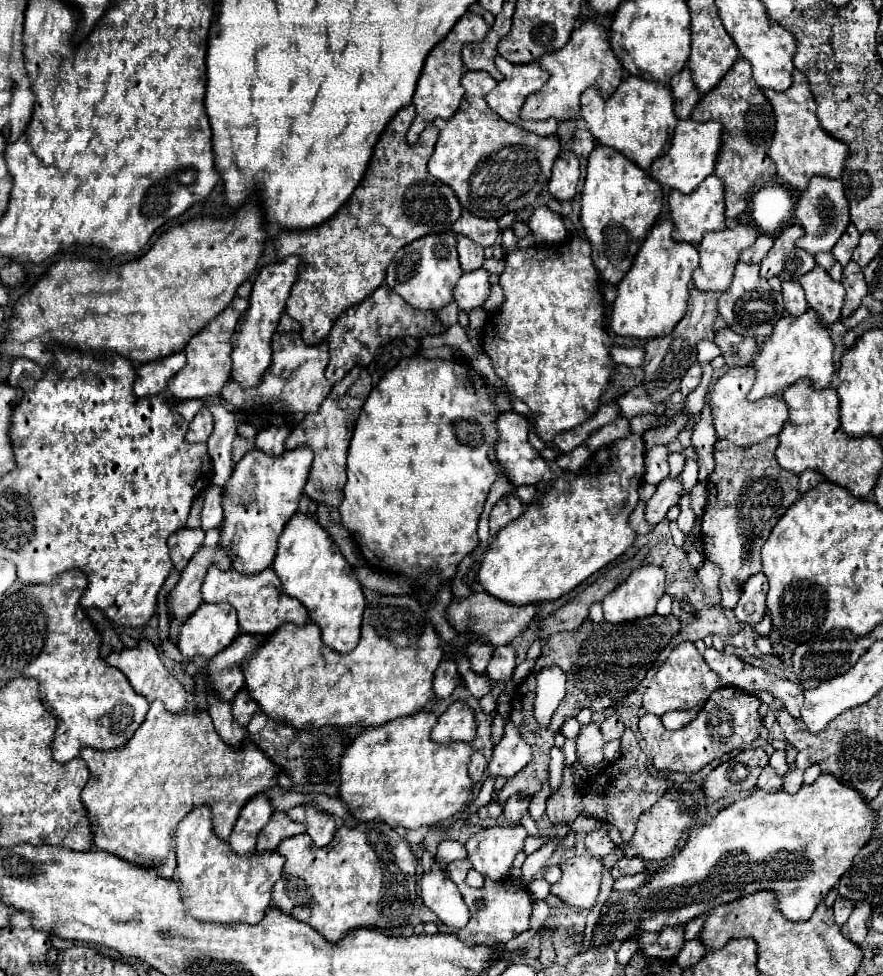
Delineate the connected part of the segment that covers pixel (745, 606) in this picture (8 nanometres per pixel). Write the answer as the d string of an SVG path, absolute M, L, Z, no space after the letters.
M763 573L753 575L739 597L737 607L733 609L739 623L757 623L765 613L765 597L767 597L767 577Z

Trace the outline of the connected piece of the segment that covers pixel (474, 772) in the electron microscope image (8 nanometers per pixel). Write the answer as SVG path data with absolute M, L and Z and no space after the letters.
M477 749L477 751L473 753L471 763L469 763L469 773L471 773L471 777L473 777L473 781L475 781L475 783L481 783L481 781L483 781L485 769L487 769L485 753L483 753L483 749Z

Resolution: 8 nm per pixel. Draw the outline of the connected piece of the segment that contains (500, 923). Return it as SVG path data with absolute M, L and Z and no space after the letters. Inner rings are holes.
M466 858L464 860L454 861L450 863L446 871L451 880L456 883L463 895L463 901L469 905L469 911L471 911L471 921L463 927L463 929L451 929L439 921L435 921L439 925L439 931L441 933L449 933L449 935L455 935L457 939L461 939L463 943L467 945L505 945L507 941L511 941L513 937L521 935L523 931L529 929L529 921L531 921L531 911L533 911L533 899L529 895L529 891L521 885L521 881L513 879L513 877L505 877L505 879L497 879L493 881L491 877L485 877L485 885L479 889L479 895L475 895L475 889L463 885L466 883L466 876L469 869L472 868L470 861ZM473 897L483 897L485 901L485 907L483 909L477 909L475 907L475 899Z

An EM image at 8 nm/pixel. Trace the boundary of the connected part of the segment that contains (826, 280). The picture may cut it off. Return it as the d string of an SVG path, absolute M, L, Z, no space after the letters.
M817 265L811 273L803 275L799 283L805 289L809 307L819 313L819 319L823 319L825 325L835 323L841 317L845 287L839 281L833 281L827 271Z

